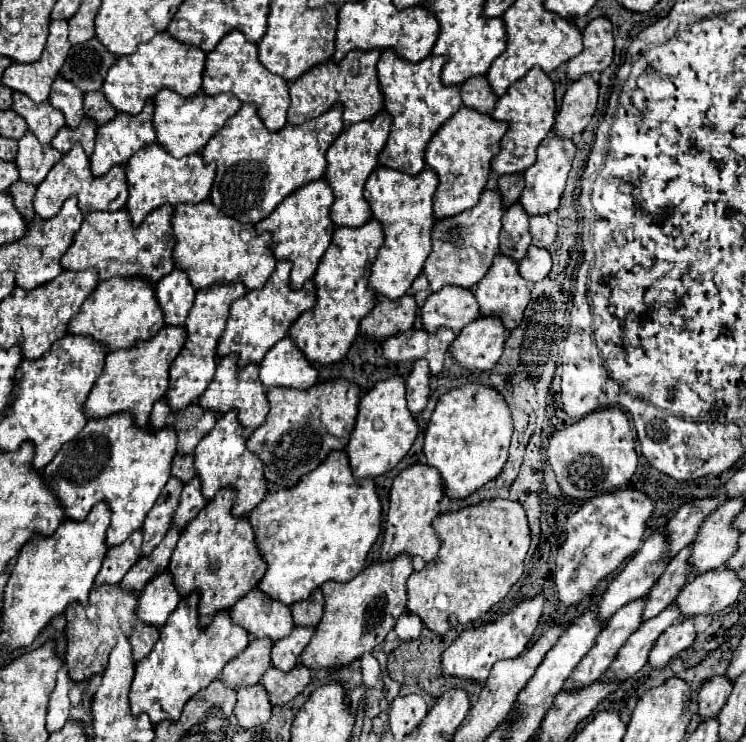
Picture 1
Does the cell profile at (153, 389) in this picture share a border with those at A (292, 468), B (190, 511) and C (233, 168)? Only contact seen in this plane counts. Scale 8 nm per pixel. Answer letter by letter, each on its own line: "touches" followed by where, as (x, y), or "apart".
A: apart
B: apart
C: apart

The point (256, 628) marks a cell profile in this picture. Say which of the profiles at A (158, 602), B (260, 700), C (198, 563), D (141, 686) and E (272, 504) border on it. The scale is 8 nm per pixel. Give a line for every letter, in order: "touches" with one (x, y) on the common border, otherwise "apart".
A: apart
B: apart
C: touches (242, 597)
D: touches (239, 625)
E: touches (271, 599)

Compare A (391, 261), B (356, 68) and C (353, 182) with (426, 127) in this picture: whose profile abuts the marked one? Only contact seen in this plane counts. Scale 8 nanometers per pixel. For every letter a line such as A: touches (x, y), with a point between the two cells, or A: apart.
A: touches (401, 171)
B: touches (377, 81)
C: touches (387, 136)

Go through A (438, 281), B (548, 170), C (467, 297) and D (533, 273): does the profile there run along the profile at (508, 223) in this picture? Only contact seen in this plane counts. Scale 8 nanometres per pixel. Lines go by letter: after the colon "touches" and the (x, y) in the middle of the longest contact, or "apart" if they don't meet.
A: touches (499, 230)
B: touches (523, 208)
C: apart
D: touches (525, 254)

